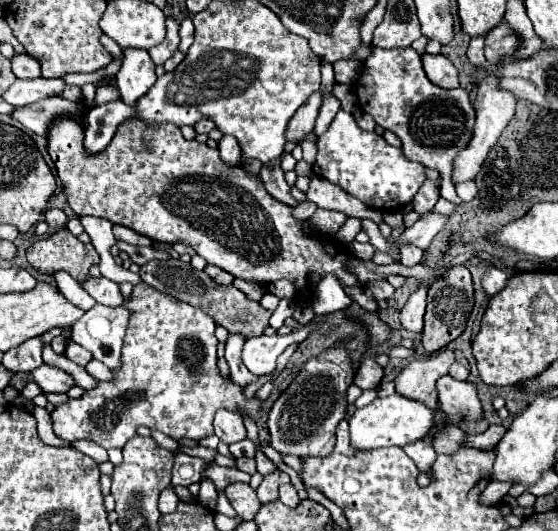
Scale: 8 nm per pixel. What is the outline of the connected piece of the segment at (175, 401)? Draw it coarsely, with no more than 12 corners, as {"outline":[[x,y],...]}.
{"outline":[[146,283],[126,301],[122,369],[52,411],[74,443],[140,425],[214,433],[246,399],[216,367],[216,323]]}

